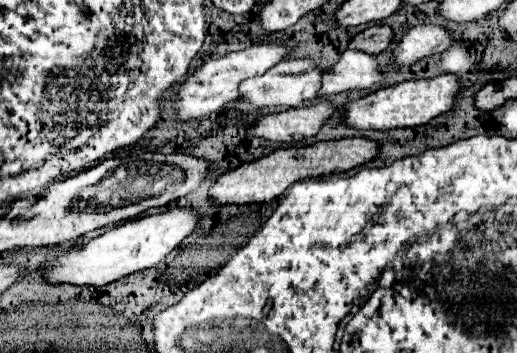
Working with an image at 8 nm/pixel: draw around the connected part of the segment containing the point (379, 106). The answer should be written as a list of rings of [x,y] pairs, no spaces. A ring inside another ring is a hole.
[[[450,74],[400,82],[396,86],[380,88],[380,90],[368,94],[364,98],[352,100],[346,106],[344,120],[348,126],[358,128],[358,130],[370,130],[370,128],[372,130],[390,130],[390,128],[420,126],[420,124],[426,124],[432,118],[452,110],[460,90],[462,90],[462,86],[460,86],[458,76],[450,76]]]

